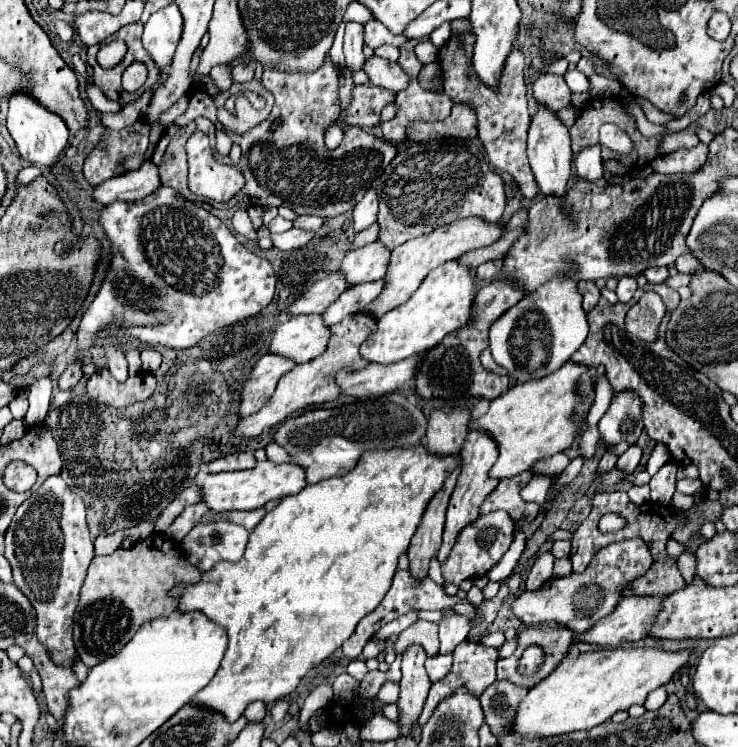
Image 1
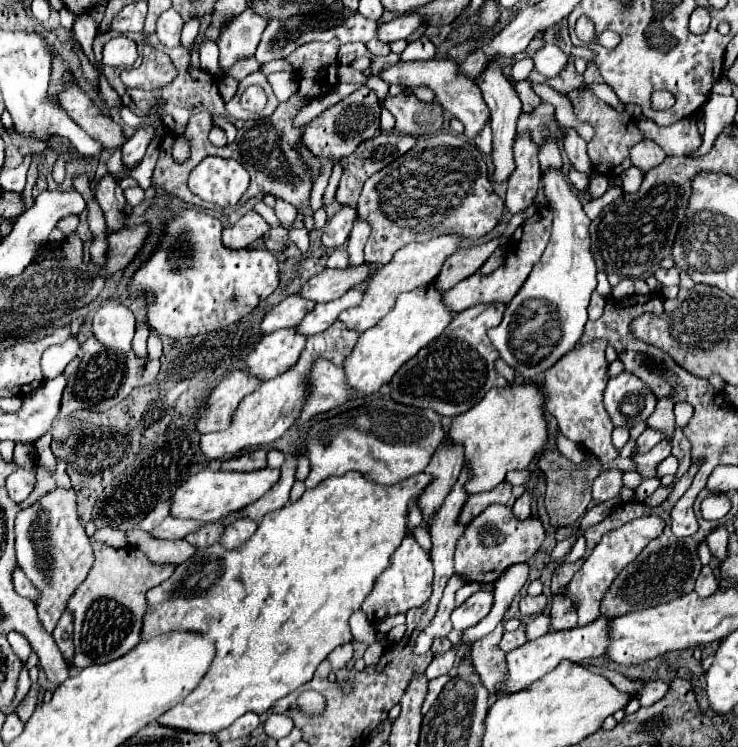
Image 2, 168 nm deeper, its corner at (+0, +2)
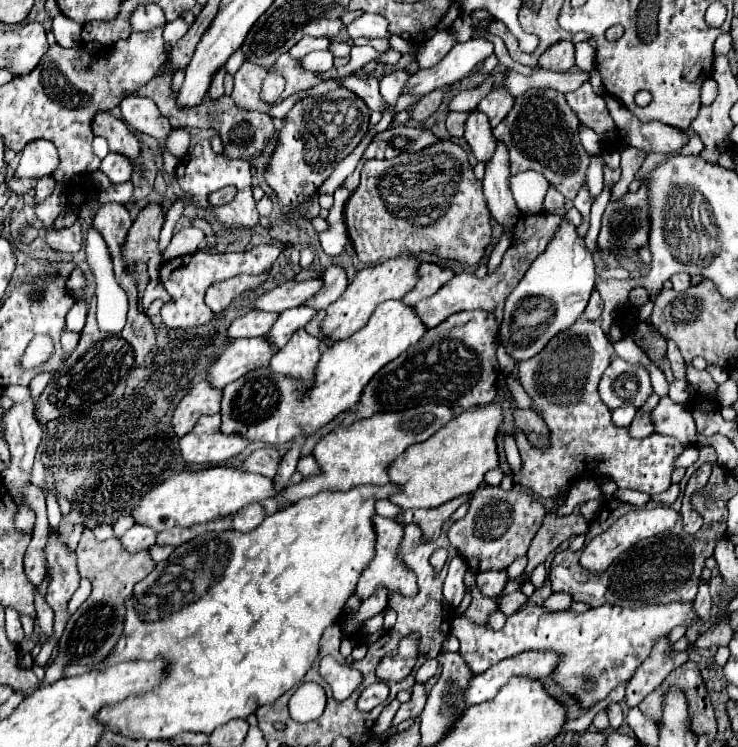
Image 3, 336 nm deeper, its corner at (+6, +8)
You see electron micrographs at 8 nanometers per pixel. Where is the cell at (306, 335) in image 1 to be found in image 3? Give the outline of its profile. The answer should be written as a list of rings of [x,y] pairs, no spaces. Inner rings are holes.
[[[268,337],[236,339],[208,369],[208,381],[214,387],[224,389],[228,383],[244,377],[248,371],[254,371],[256,367],[268,367],[274,353],[276,345],[272,345]]]

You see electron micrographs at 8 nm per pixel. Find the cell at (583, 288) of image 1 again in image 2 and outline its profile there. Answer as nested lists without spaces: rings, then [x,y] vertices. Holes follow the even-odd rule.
[[[594,291],[594,293],[592,293],[592,301],[590,301],[590,307],[588,307],[588,315],[590,315],[590,321],[596,321],[596,319],[602,315],[602,311],[604,311],[604,305],[606,305],[606,299]]]

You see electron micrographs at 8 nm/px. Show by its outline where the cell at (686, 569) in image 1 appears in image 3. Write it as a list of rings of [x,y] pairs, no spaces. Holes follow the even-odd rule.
[[[704,567],[700,587],[698,587],[698,595],[694,599],[694,611],[700,615],[702,623],[710,621],[710,611],[712,611],[712,597],[710,597],[710,591],[708,591],[708,581],[710,581],[711,575],[711,570]]]

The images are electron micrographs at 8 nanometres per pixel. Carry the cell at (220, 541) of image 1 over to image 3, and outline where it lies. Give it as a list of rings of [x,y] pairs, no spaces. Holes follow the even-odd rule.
[[[250,503],[250,505],[246,505],[244,509],[240,509],[240,511],[234,515],[232,527],[234,527],[236,531],[246,533],[246,531],[256,529],[256,527],[262,523],[264,517],[266,517],[266,515],[264,515],[264,509],[260,507],[260,503]]]

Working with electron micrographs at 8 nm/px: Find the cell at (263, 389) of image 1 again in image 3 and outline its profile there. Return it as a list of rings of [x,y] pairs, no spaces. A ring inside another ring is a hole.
[[[208,381],[198,383],[176,407],[174,411],[174,433],[178,437],[186,435],[188,431],[192,431],[192,427],[198,423],[198,419],[202,415],[214,415],[220,411],[220,399],[222,399],[222,391],[212,387]]]

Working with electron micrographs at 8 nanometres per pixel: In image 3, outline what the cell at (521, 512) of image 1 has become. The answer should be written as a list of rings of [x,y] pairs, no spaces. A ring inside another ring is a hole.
[[[460,495],[440,507],[434,507],[434,509],[410,509],[410,511],[402,511],[404,515],[400,515],[400,523],[418,523],[422,527],[422,533],[424,533],[424,539],[438,539],[436,535],[442,531],[442,527],[446,525],[446,521],[450,519],[450,515],[462,505],[462,503],[468,503],[472,495]]]

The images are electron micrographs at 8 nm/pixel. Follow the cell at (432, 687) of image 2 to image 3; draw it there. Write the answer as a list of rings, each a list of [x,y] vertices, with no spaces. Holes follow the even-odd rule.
[[[414,683],[414,687],[410,689],[410,693],[412,693],[410,699],[400,705],[400,709],[398,709],[396,717],[394,717],[392,727],[396,727],[398,723],[402,723],[404,719],[410,719],[410,717],[418,717],[420,715],[422,707],[426,703],[426,687],[424,687],[424,683]]]

